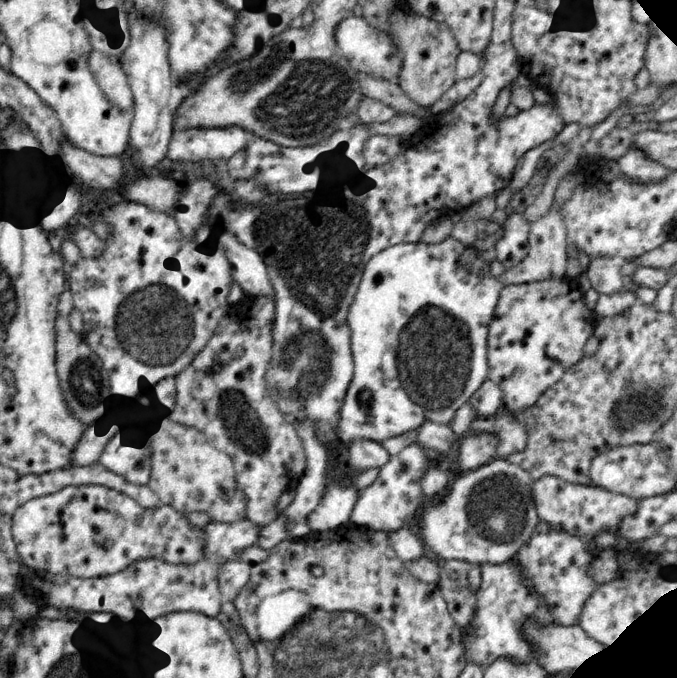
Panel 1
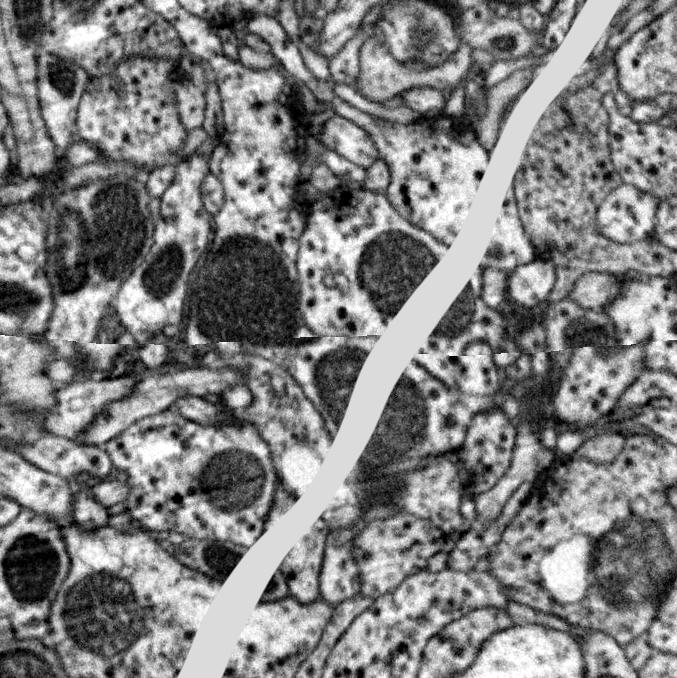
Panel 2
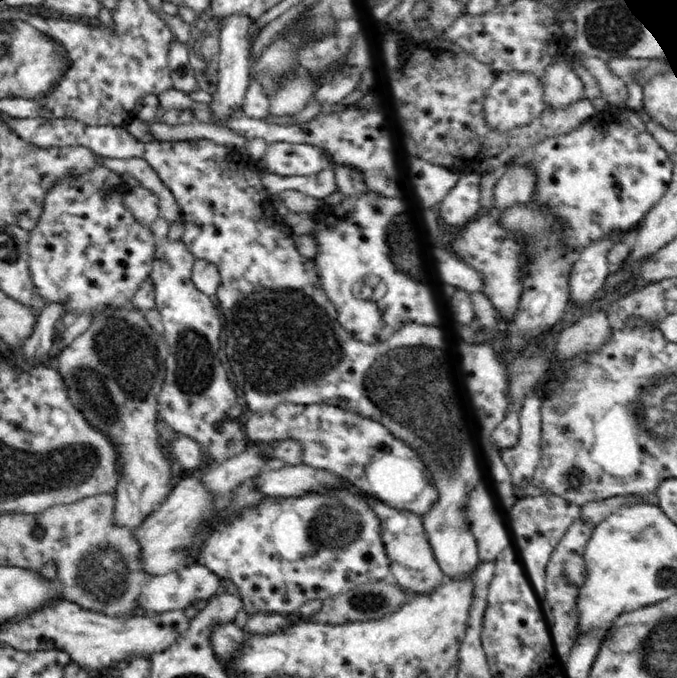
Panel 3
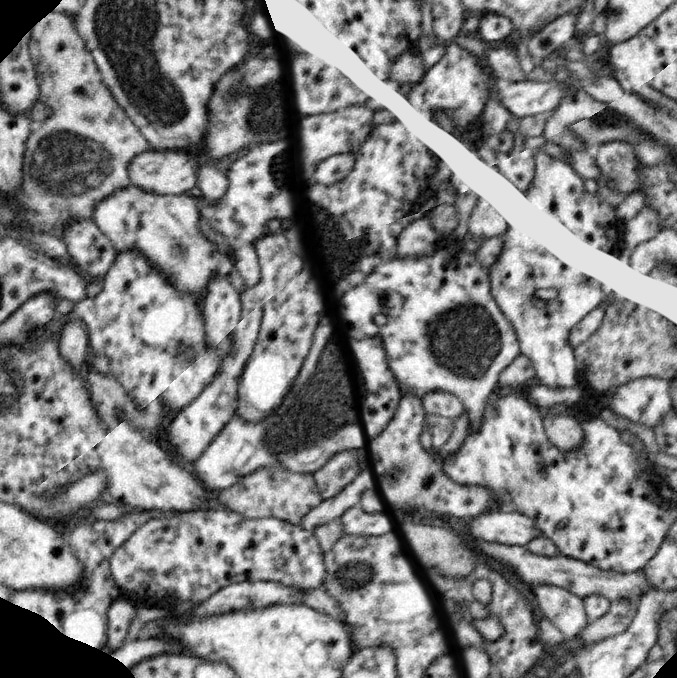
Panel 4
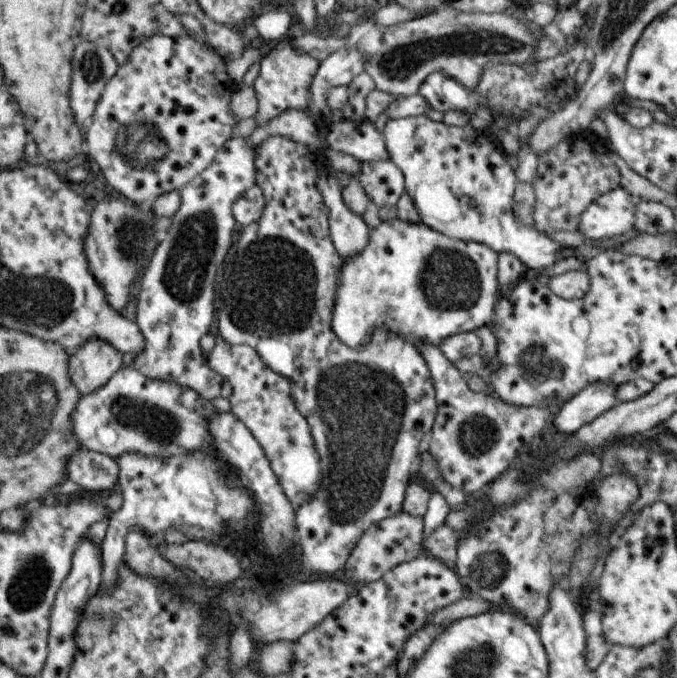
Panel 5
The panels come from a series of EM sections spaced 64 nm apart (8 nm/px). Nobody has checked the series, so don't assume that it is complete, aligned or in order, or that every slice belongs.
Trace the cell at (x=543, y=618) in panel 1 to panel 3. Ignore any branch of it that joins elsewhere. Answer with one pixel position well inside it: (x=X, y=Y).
(x=589, y=275)

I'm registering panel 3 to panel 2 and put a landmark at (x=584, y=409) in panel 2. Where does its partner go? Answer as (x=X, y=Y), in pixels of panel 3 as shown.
(x=548, y=301)

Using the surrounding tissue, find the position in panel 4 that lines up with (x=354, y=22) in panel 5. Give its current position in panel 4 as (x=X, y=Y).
(x=565, y=72)

